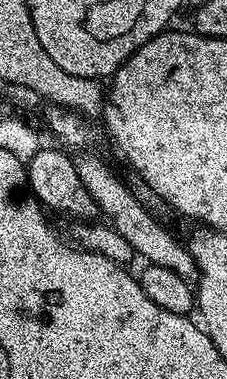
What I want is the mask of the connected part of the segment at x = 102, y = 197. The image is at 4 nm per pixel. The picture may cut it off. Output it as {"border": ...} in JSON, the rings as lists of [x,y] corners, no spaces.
{"border":[[[84,151],[75,158],[76,170],[90,195],[96,200],[96,208],[101,214],[105,213],[112,228],[130,243],[133,254],[137,258],[145,257],[143,260],[150,265],[158,267],[170,267],[182,277],[189,279],[197,276],[196,264],[190,255],[187,244],[180,242],[162,225],[156,222],[155,217],[148,211],[147,207],[103,165],[96,157],[91,157],[91,152]]]}

